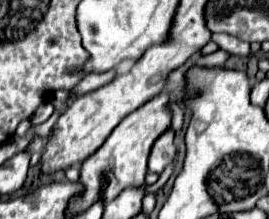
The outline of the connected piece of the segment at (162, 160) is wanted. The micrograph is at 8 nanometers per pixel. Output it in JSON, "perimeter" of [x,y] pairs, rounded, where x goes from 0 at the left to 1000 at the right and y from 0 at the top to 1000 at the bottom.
{"perimeter":[[[617,598],[602,626],[580,635],[565,699],[558,699],[558,735],[550,735],[550,772],[565,790],[602,790],[610,763],[625,744],[639,744],[654,717],[654,671],[647,671],[647,607]]]}

